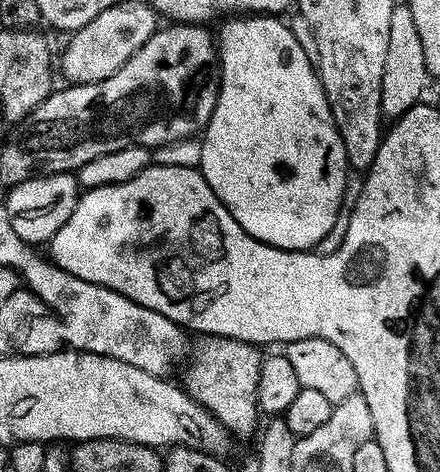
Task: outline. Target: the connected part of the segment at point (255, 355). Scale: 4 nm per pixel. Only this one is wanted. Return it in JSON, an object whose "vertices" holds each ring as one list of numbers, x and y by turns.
{"vertices":[[204,336,199,341,197,346,195,343,183,367,185,368,183,389,187,390,199,406,206,407,227,428,229,435,252,433,255,435,256,417,261,417,262,414,256,400,262,354,256,351,259,349,253,343,243,342,238,338]]}

